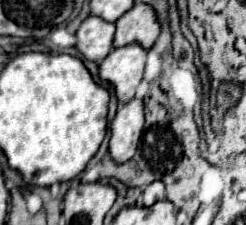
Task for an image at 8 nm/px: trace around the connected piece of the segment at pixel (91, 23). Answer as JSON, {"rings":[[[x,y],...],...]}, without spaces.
{"rings":[[[87,16],[77,30],[77,50],[91,62],[101,62],[113,48],[115,24]]]}

